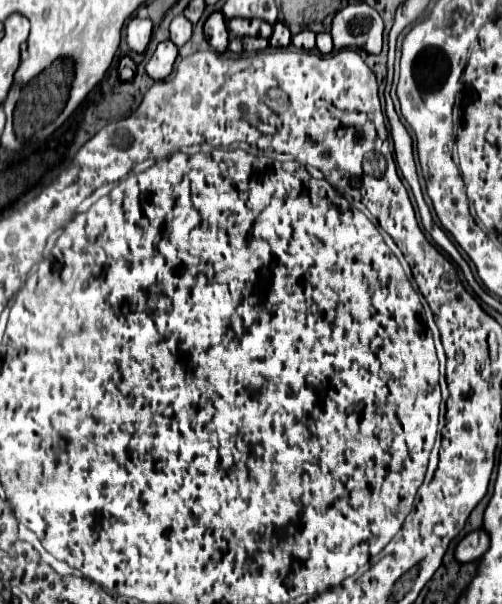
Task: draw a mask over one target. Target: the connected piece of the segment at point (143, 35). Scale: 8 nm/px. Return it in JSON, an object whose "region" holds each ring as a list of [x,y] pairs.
{"region":[[[132,17],[128,21],[126,27],[126,41],[130,45],[132,51],[142,53],[150,41],[152,35],[152,21],[150,19],[140,19],[140,17]]]}

